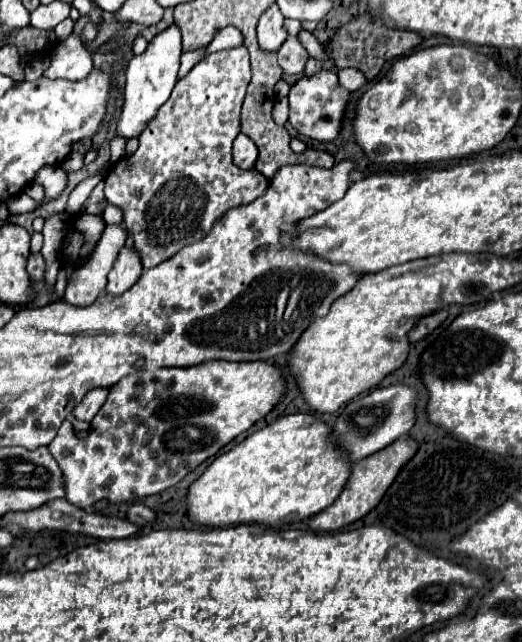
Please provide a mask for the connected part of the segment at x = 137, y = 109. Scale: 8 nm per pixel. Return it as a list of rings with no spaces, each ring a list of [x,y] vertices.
[[[170,25],[166,31],[158,34],[142,55],[134,55],[126,67],[126,87],[124,87],[124,107],[118,121],[116,133],[126,139],[142,133],[146,123],[156,115],[160,105],[164,105],[176,85],[176,75],[182,55],[182,33],[178,25]]]

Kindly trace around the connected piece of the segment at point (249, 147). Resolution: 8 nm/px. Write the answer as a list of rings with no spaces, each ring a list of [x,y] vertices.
[[[240,133],[234,139],[234,149],[232,151],[234,151],[234,163],[240,169],[252,169],[254,167],[256,157],[258,157],[258,149],[256,149],[256,145],[254,145],[254,141],[250,137]]]

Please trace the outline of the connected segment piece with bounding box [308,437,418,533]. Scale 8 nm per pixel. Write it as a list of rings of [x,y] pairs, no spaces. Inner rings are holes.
[[[400,437],[398,441],[394,441],[392,445],[388,445],[386,449],[382,449],[380,453],[374,453],[370,457],[366,457],[364,461],[356,461],[352,465],[352,473],[342,489],[342,493],[338,495],[338,499],[332,503],[332,507],[326,507],[322,509],[320,513],[316,513],[312,519],[310,519],[310,529],[316,531],[316,533],[324,533],[324,531],[338,531],[342,529],[344,525],[348,523],[354,523],[358,519],[362,519],[370,509],[374,509],[380,499],[384,497],[386,489],[392,485],[392,481],[396,479],[400,467],[416,453],[418,449],[418,443],[410,437]]]

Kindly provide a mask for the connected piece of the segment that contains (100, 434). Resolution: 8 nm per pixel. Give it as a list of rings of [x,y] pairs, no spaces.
[[[214,359],[194,367],[136,371],[110,387],[108,399],[90,421],[84,439],[78,439],[70,421],[64,421],[48,451],[62,469],[62,485],[72,505],[86,509],[100,499],[126,503],[176,485],[204,459],[216,455],[236,435],[270,413],[282,395],[282,377],[268,361],[234,363]]]

